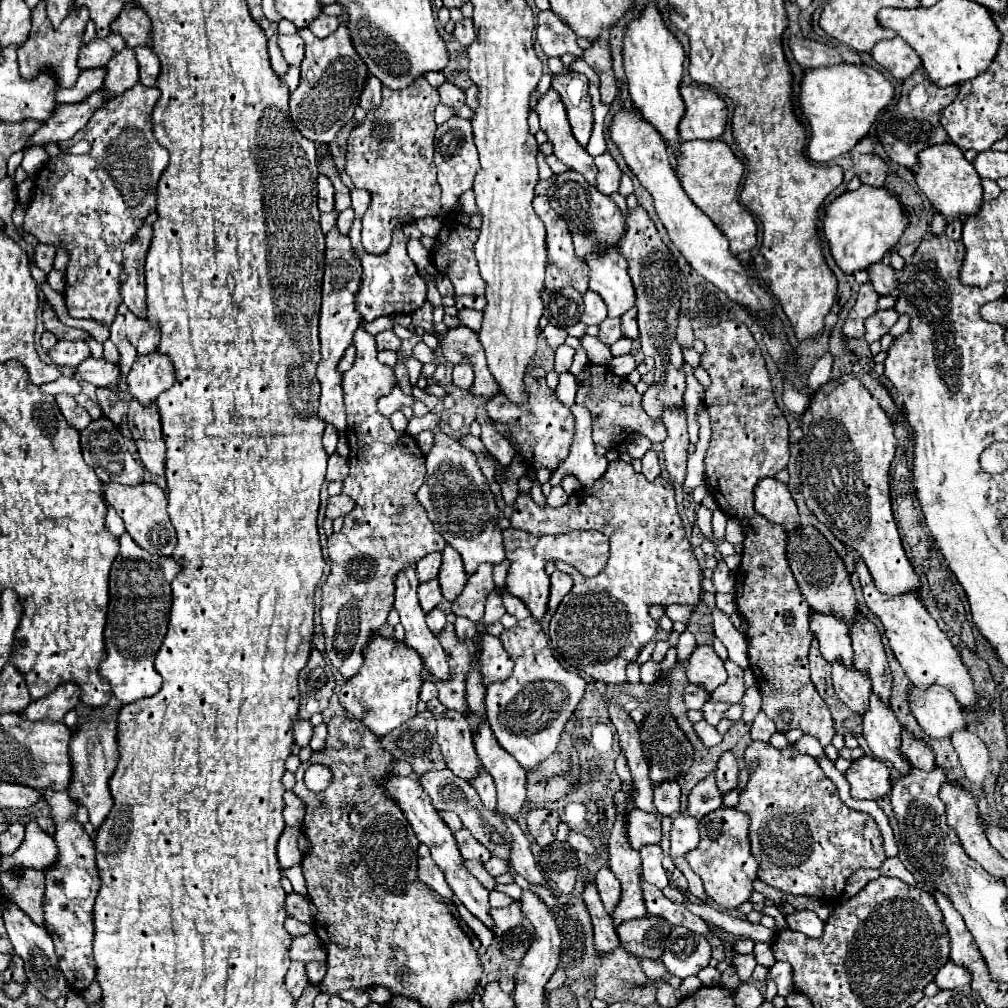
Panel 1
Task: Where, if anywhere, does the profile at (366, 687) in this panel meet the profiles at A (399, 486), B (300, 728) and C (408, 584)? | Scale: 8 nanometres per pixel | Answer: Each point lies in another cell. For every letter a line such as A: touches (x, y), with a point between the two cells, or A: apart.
A: touches (362, 656)
B: apart
C: touches (416, 652)

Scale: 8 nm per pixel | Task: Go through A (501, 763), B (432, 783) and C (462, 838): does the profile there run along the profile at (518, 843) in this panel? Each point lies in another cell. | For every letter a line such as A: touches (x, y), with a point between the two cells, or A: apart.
A: touches (509, 816)
B: touches (510, 836)
C: apart

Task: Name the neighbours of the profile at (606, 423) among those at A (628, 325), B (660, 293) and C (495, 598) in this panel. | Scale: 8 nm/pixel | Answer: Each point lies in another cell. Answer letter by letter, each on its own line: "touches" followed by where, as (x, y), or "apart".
A: apart
B: touches (646, 411)
C: apart

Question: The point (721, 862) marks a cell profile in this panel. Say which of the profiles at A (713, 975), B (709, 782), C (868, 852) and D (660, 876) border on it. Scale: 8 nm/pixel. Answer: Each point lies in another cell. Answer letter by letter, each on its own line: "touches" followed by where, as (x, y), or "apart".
A: apart
B: touches (709, 812)
C: touches (748, 839)
D: apart

